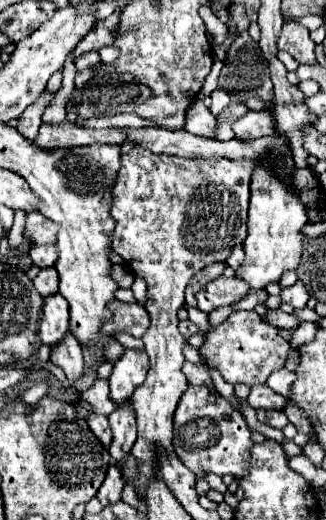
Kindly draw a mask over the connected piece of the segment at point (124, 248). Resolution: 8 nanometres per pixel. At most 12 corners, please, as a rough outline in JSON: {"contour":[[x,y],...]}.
{"contour":[[133,148],[113,250],[147,280],[139,484],[173,452],[187,282],[247,236],[251,160]]}

